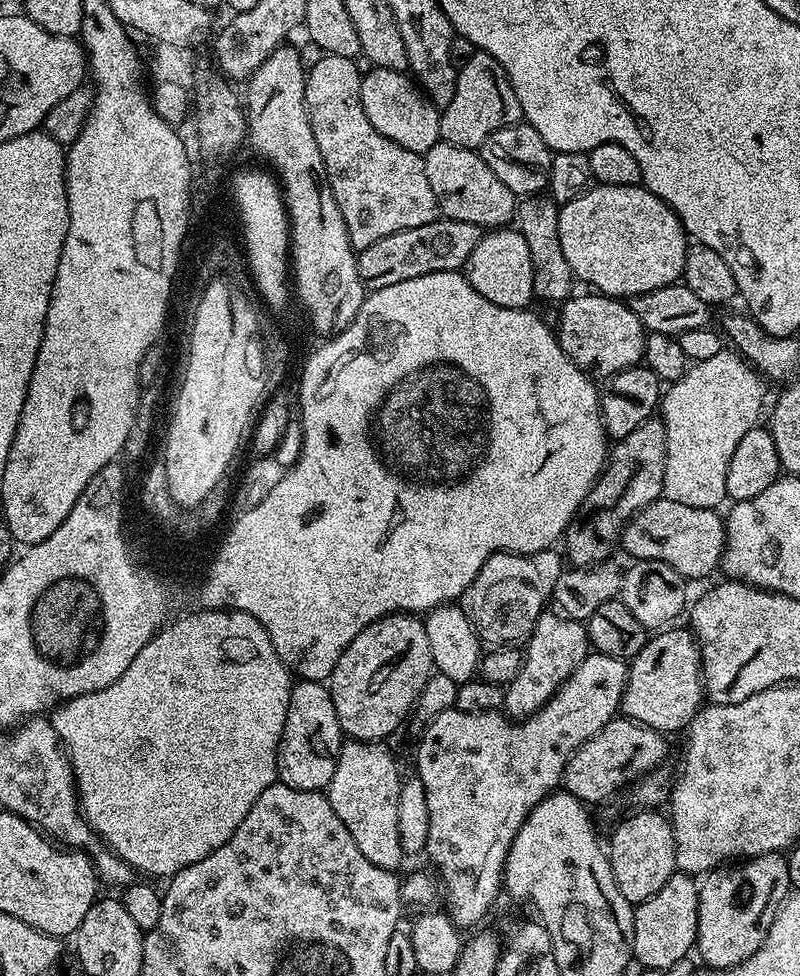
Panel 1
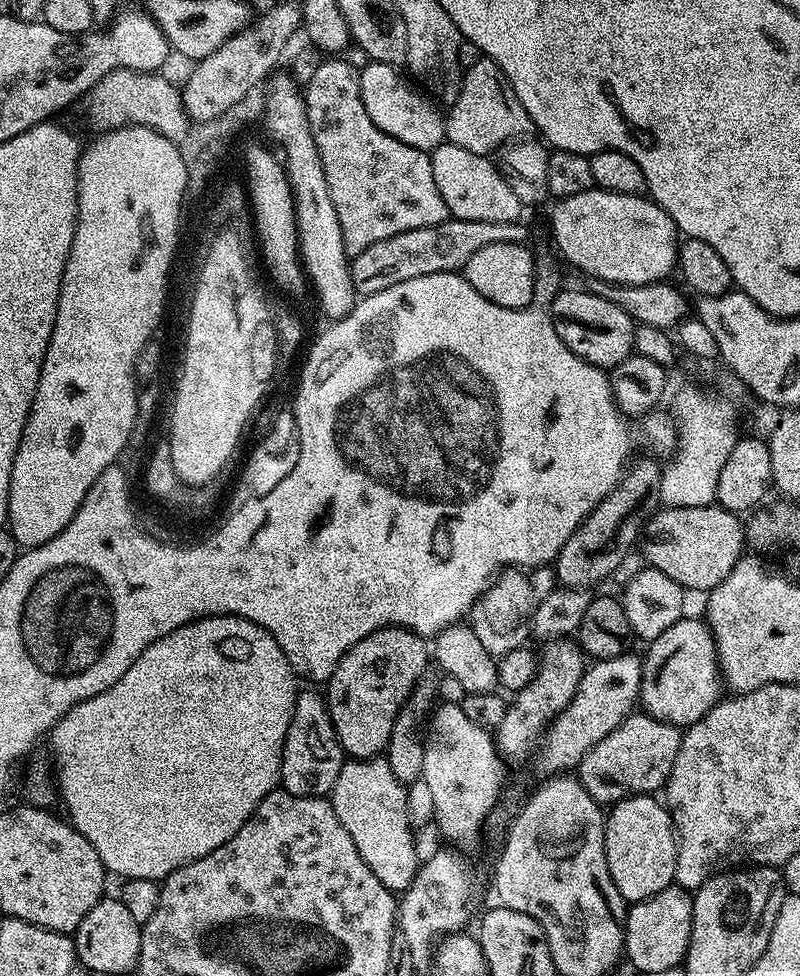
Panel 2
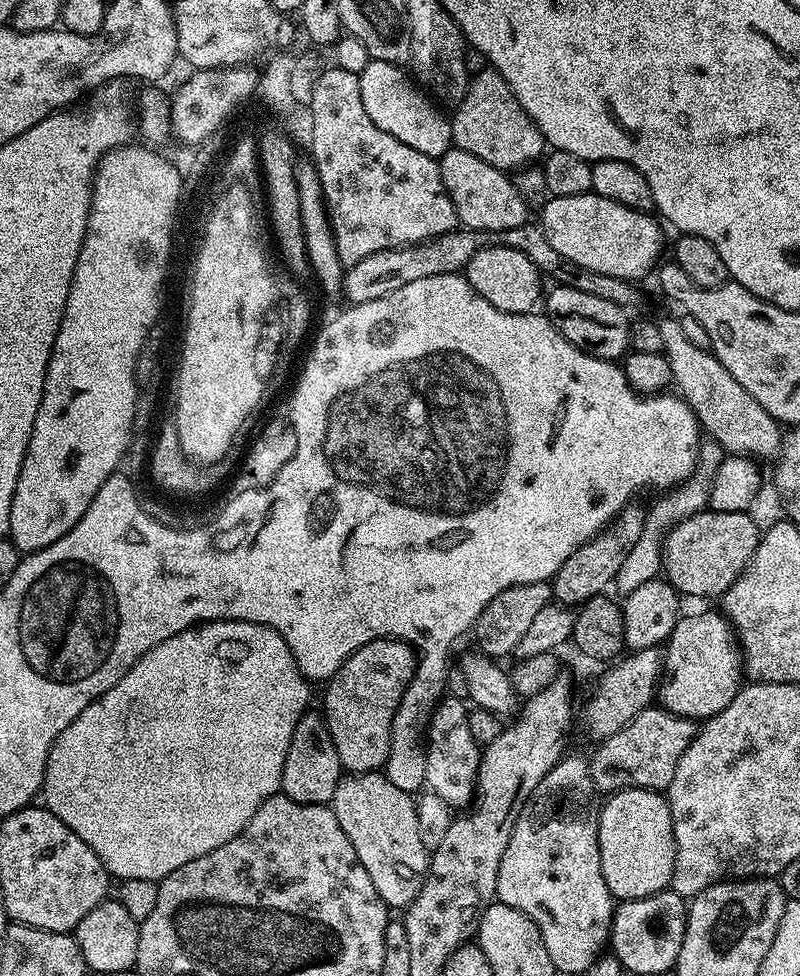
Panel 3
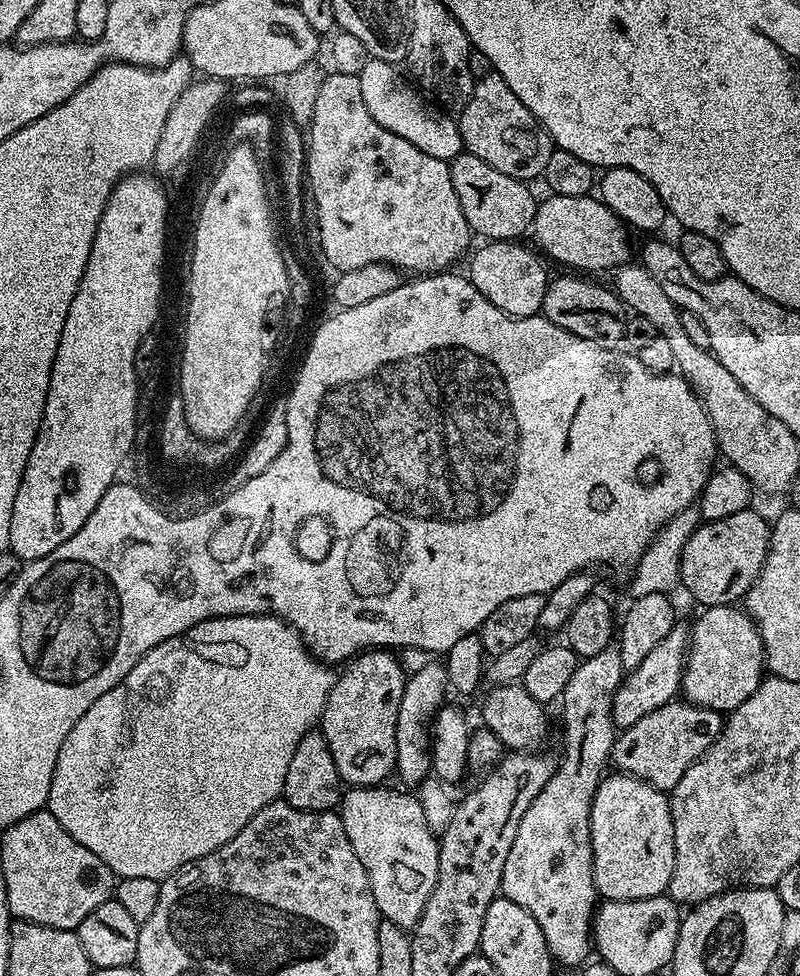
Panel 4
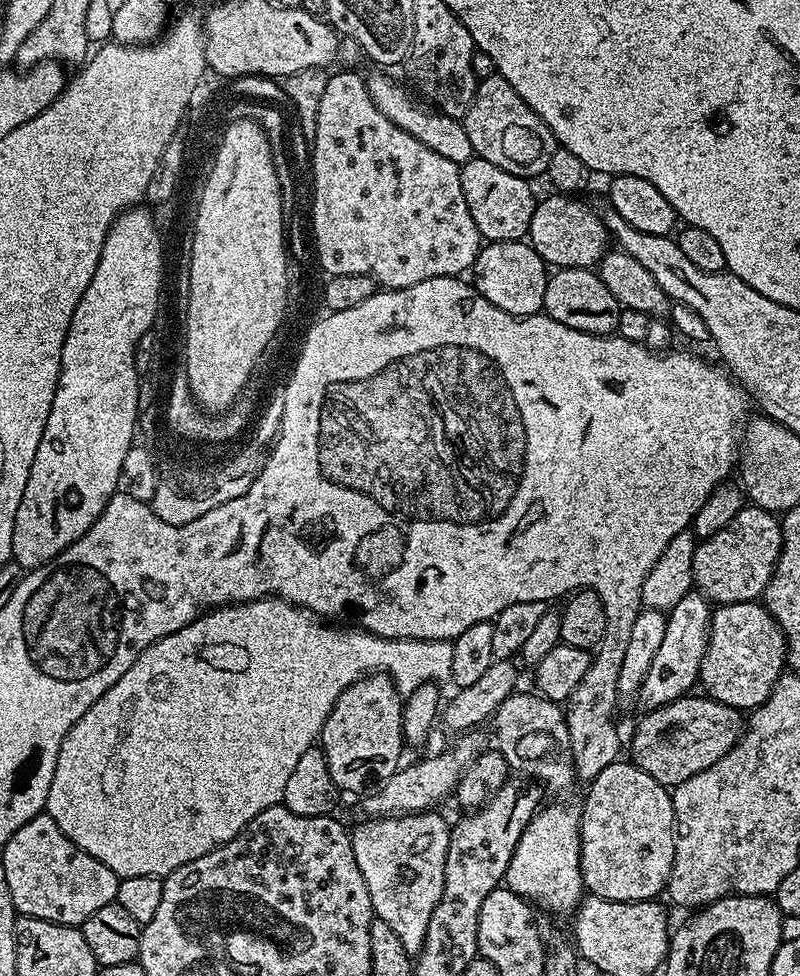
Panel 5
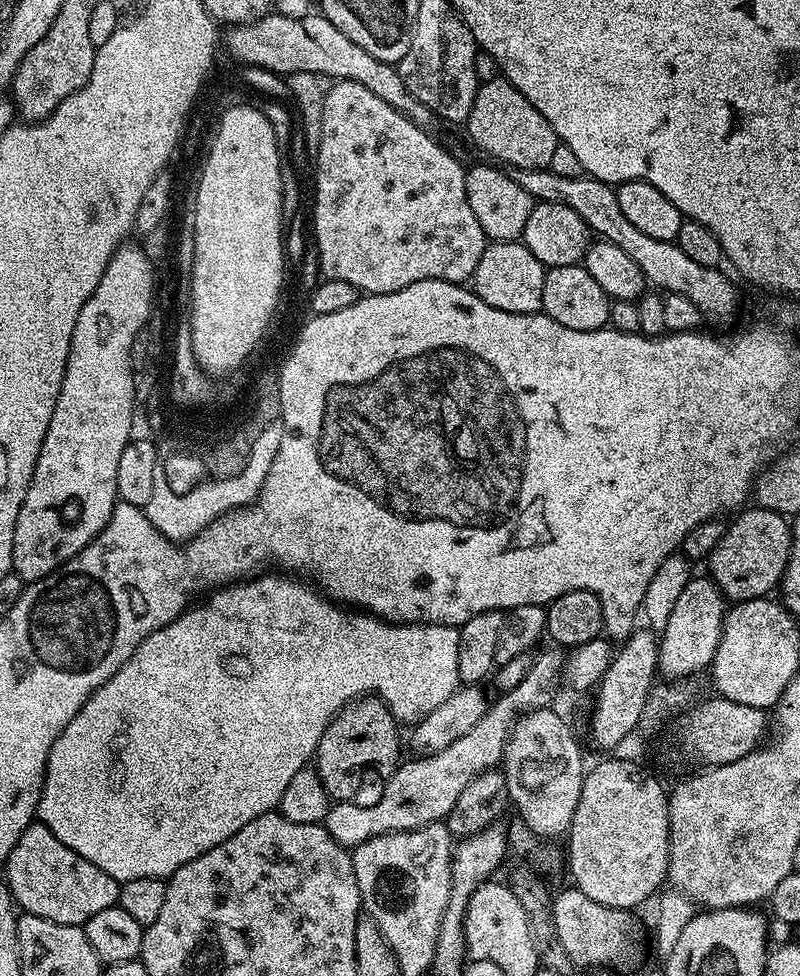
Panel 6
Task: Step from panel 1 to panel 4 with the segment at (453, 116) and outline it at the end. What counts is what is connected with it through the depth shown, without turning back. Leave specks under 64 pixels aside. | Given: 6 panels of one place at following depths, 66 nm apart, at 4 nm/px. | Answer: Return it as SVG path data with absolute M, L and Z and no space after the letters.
M493 74L473 83L472 93L458 114L458 121L463 151L482 158L482 162L494 166L494 170L502 170L502 174L510 174L510 178L532 182L535 176L536 179L543 177L554 147L552 140L500 76Z

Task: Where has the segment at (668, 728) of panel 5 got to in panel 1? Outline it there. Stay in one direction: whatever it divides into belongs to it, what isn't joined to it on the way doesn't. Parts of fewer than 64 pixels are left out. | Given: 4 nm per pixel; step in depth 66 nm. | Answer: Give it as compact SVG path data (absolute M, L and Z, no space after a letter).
M617 718L606 722L606 726L602 730L598 730L598 734L594 734L594 738L582 742L582 746L578 746L578 750L574 750L574 754L566 762L562 781L563 791L577 796L585 805L593 806L592 804L598 803L599 800L614 795L619 788L627 789L635 784L641 776L659 769L663 765L660 763L663 762L664 755L668 752L668 744L664 740L667 740L665 733L655 732L653 728L637 724L635 720Z

